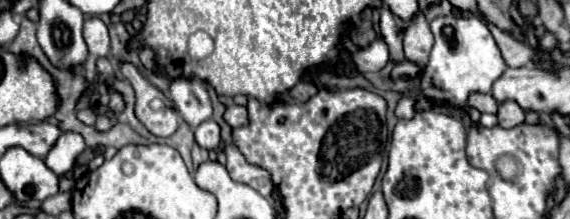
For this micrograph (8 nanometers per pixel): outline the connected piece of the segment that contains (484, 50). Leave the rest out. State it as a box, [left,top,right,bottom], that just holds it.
[419,16,507,112]

